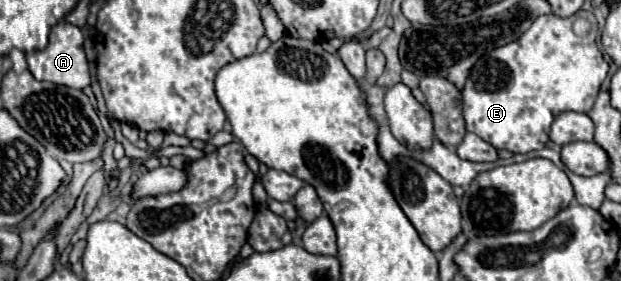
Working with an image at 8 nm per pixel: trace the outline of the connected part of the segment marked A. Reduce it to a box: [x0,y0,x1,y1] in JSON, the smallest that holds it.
[27,21,91,89]

